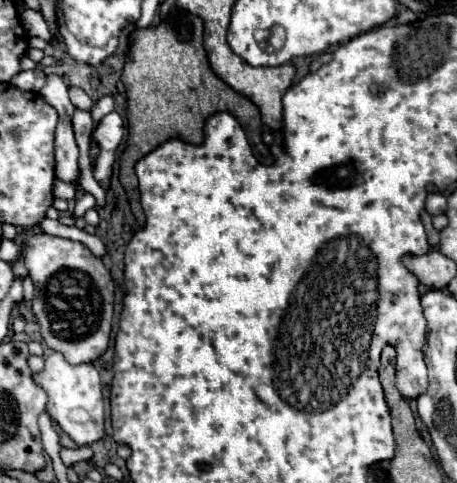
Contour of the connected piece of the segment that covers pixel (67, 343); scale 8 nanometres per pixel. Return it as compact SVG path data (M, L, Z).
M45 232L27 240L23 258L35 284L31 302L45 344L61 352L73 366L95 362L109 346L113 324L115 286L105 264L81 242L49 236Z

